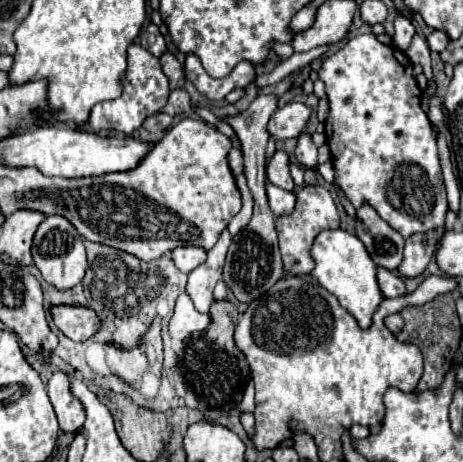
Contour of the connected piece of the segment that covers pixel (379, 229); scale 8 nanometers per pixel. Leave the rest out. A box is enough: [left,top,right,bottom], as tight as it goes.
[355,204,403,270]

